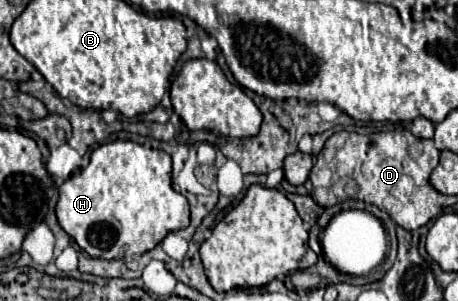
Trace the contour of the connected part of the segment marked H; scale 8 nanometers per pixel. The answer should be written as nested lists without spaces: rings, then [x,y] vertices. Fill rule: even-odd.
[[[112,141],[96,147],[90,155],[90,163],[78,175],[72,175],[64,185],[60,185],[56,217],[60,227],[90,257],[124,259],[126,255],[146,253],[154,249],[170,231],[188,227],[190,209],[186,197],[172,189],[172,161],[164,151],[132,141]]]

